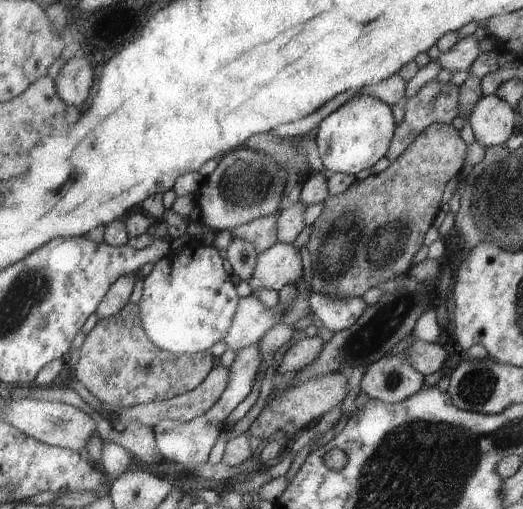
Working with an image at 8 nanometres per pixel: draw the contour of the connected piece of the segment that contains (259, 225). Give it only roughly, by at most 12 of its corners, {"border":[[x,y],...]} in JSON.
{"border":[[277,211],[226,231],[253,245],[256,253],[277,242]]}

